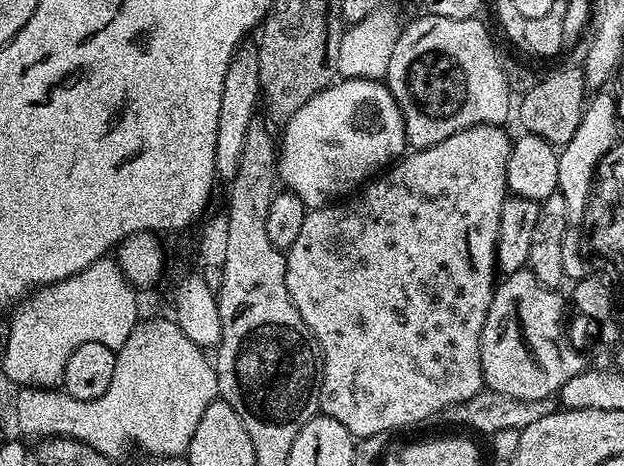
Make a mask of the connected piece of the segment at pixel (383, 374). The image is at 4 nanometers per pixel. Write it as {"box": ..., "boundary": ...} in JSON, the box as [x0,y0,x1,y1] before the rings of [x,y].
{"box":[285,123,513,441],"boundary":[[[494,123],[477,125],[461,129],[461,133],[453,133],[453,137],[437,141],[437,145],[420,147],[404,154],[398,162],[388,166],[378,177],[372,178],[358,193],[328,206],[308,210],[297,241],[286,248],[285,285],[289,289],[289,297],[293,305],[297,305],[297,313],[301,313],[321,352],[320,412],[333,421],[341,421],[341,425],[345,425],[345,429],[356,440],[362,441],[370,435],[383,435],[386,431],[419,423],[438,411],[440,414],[453,405],[469,401],[469,397],[484,390],[479,346],[481,329],[485,325],[485,317],[489,313],[489,305],[497,286],[495,250],[501,225],[501,205],[509,194],[507,166],[513,142],[512,136],[507,136],[503,130],[502,126]]]}

